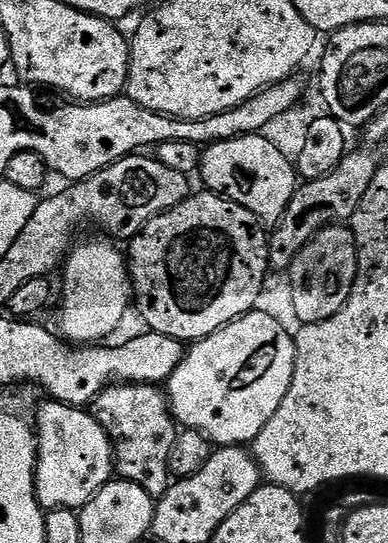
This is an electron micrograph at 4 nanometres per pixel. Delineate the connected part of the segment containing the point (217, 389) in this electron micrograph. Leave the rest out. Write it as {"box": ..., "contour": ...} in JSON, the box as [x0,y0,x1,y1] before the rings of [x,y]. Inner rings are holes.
{"box":[167,311,297,446],"contour":[[[254,311],[224,325],[210,337],[194,341],[188,346],[185,358],[167,382],[169,409],[178,426],[202,433],[214,446],[248,446],[263,431],[267,419],[279,411],[283,395],[291,387],[297,362],[297,343],[292,332],[288,333],[269,313]]]}

